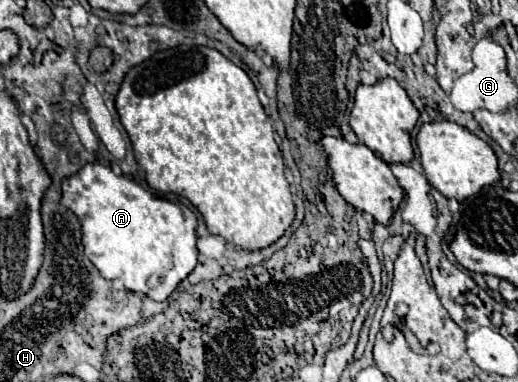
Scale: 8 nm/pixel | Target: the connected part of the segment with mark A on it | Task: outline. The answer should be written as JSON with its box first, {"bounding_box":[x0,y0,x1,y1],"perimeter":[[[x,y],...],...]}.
{"bounding_box":[60,164,198,302],"perimeter":[[[86,164],[78,174],[66,178],[62,182],[60,204],[68,206],[82,222],[84,254],[88,256],[88,260],[100,270],[106,280],[120,280],[130,292],[140,292],[156,302],[164,302],[198,266],[198,220],[194,212],[188,206],[154,196],[150,190],[142,188],[126,176],[116,176],[110,166]]]}

